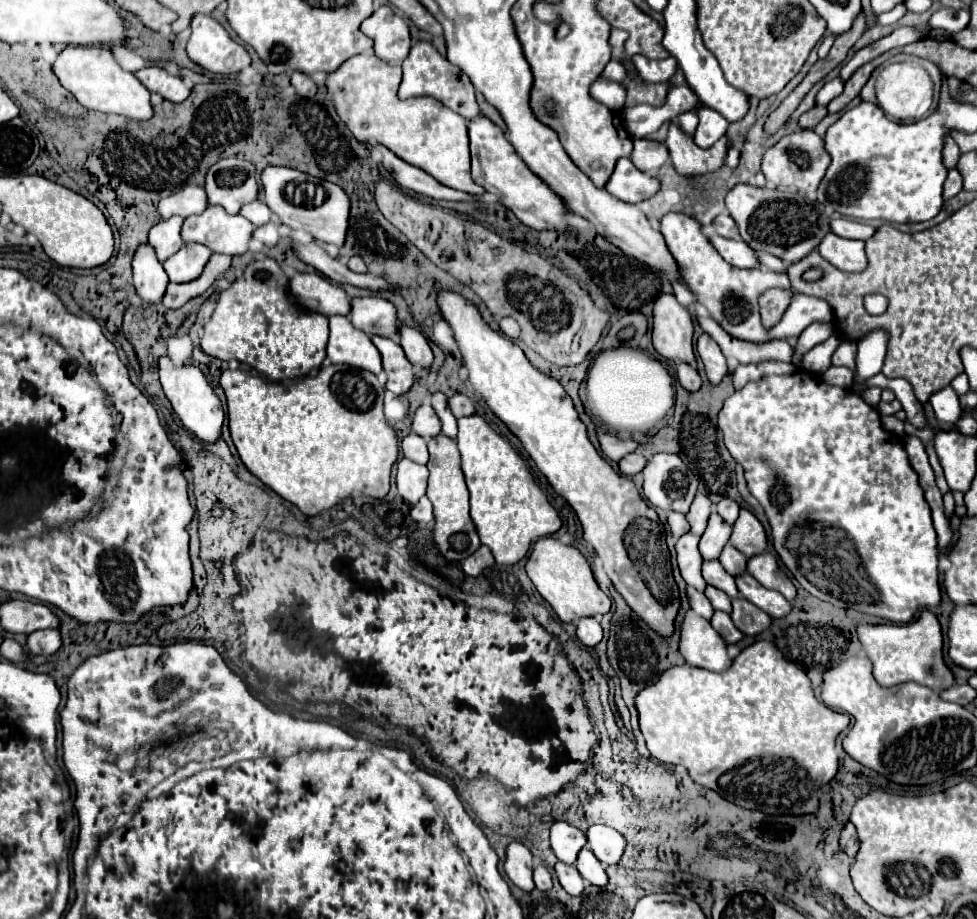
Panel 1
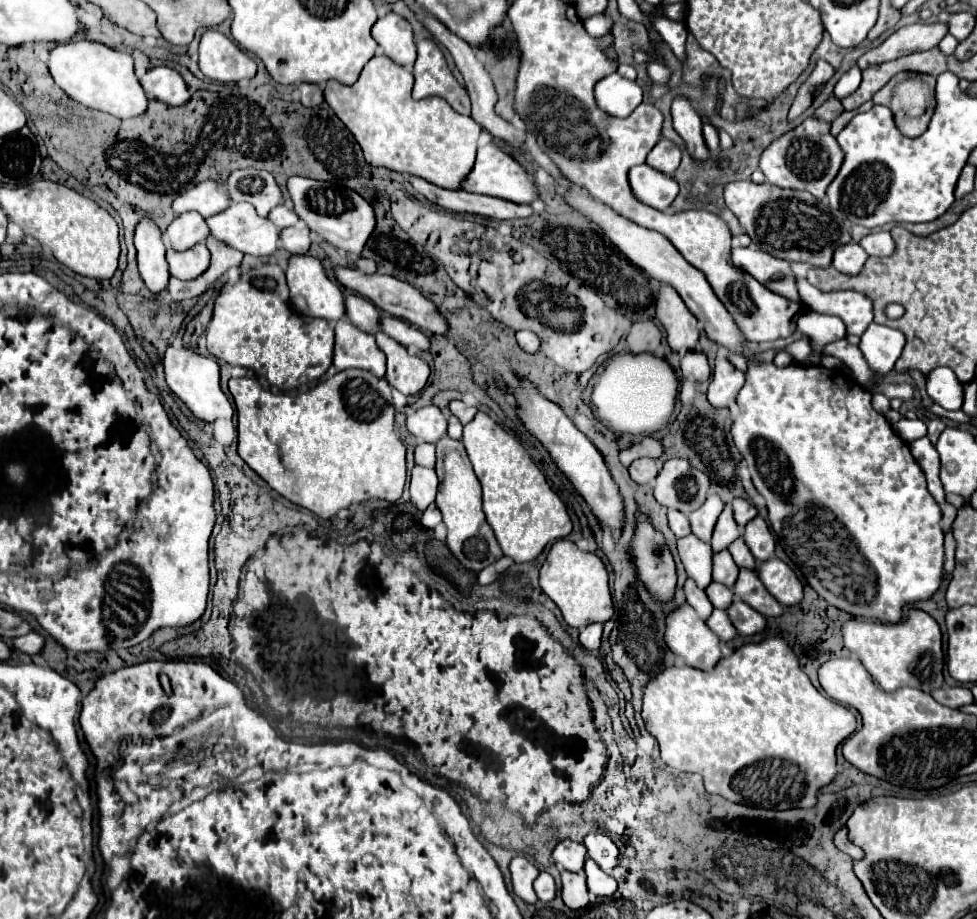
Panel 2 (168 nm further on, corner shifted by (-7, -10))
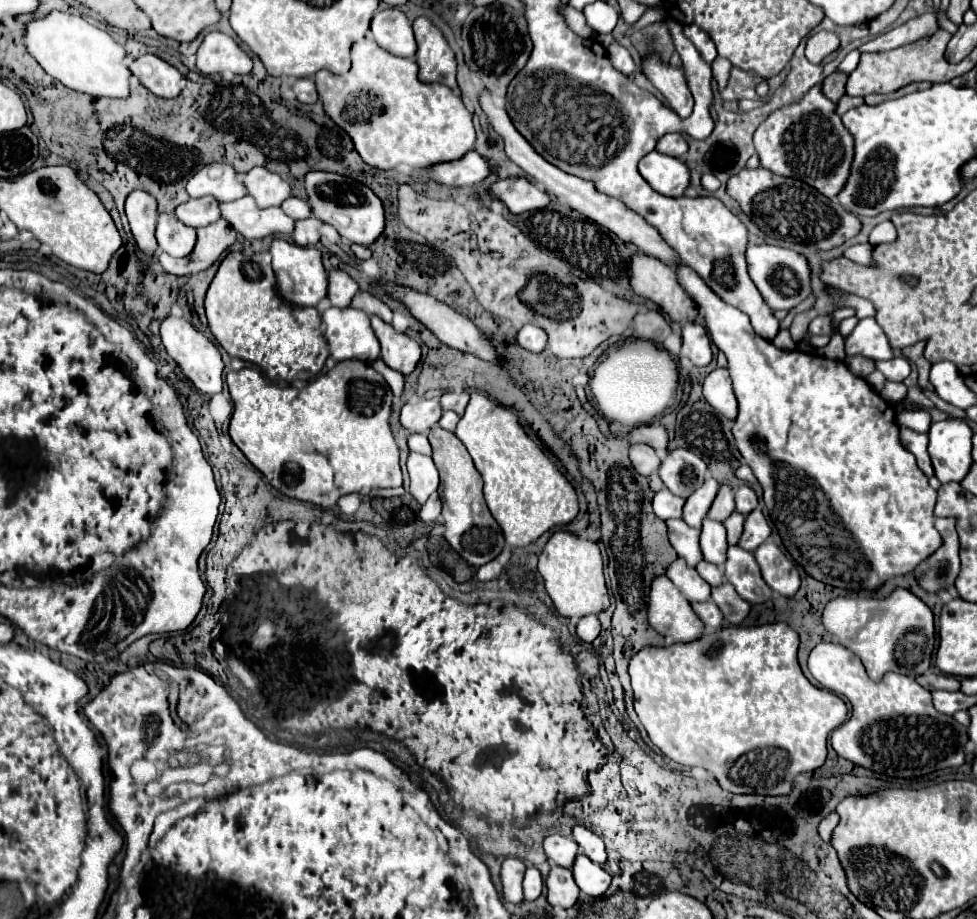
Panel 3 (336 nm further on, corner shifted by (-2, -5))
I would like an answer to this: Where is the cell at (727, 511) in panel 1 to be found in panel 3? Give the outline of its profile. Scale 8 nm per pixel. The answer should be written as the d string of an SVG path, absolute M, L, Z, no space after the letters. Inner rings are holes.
M740 485L736 491L736 511L742 515L748 515L750 511L754 511L758 507L758 497L756 493L748 487L748 485Z

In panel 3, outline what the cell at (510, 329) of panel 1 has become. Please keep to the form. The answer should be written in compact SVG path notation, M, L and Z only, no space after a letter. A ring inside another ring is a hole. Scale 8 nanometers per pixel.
M524 325L518 331L518 343L532 353L540 353L546 347L546 333L536 325Z

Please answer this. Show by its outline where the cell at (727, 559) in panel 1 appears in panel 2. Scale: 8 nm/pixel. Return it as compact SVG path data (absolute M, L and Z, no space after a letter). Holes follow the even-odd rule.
M737 538L731 546L729 546L729 552L733 554L733 560L737 562L737 566L747 566L747 568L755 568L755 558L753 554L749 552L747 544L743 538Z

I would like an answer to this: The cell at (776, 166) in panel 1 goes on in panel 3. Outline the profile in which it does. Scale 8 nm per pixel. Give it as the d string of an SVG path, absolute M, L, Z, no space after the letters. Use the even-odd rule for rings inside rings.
M812 87L802 101L774 111L754 133L756 155L764 169L772 169L782 177L794 177L818 189L826 197L834 197L846 183L854 143L836 115L836 103L826 99L818 87Z

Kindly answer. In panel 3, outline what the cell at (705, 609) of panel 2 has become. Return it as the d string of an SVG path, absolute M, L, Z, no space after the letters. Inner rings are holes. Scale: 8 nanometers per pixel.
M680 557L674 561L674 565L668 567L666 577L680 589L680 593L690 601L708 601L710 599L710 585L696 573L696 569L688 567L686 561L682 561Z

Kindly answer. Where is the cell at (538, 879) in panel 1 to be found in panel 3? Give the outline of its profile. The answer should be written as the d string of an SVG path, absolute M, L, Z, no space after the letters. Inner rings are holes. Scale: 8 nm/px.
M528 867L526 875L524 875L524 897L526 897L526 901L538 899L542 893L542 887L544 887L544 883L542 883L540 871L536 867Z

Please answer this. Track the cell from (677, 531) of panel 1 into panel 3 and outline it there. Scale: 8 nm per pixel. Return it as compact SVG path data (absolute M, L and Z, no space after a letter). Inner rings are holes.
M662 489L656 497L654 497L654 513L668 521L668 519L680 519L682 517L682 507L684 507L684 499L670 495L668 489Z

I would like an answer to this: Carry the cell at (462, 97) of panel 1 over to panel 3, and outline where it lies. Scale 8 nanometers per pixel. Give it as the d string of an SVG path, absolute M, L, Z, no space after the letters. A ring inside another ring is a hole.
M418 17L414 21L414 37L418 43L416 63L418 81L422 83L442 83L454 93L460 93L456 85L456 59L454 51L446 43L438 27L430 19Z

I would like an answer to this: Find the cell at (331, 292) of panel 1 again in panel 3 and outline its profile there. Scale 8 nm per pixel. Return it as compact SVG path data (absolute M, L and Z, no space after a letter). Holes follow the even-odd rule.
M274 239L272 247L272 269L280 295L293 305L316 307L328 293L328 273L322 265L322 253L316 247L300 247L286 239Z

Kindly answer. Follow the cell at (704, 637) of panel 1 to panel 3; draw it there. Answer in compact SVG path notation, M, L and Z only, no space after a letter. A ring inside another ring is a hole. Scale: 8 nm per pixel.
M656 577L650 587L648 621L670 643L690 643L704 635L692 605L682 597L668 577Z

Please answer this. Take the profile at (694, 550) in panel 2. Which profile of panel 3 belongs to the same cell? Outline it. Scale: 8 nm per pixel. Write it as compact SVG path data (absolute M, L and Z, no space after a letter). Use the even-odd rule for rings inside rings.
M670 519L666 521L666 525L668 525L668 539L676 549L678 557L686 559L690 567L696 567L696 563L704 559L698 545L700 531L694 527L688 527L682 519Z

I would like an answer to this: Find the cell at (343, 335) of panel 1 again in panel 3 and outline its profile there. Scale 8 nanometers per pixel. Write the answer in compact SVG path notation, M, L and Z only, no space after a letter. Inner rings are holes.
M330 307L322 313L324 337L334 361L358 359L374 363L380 359L380 345L370 327L370 317L358 309Z

